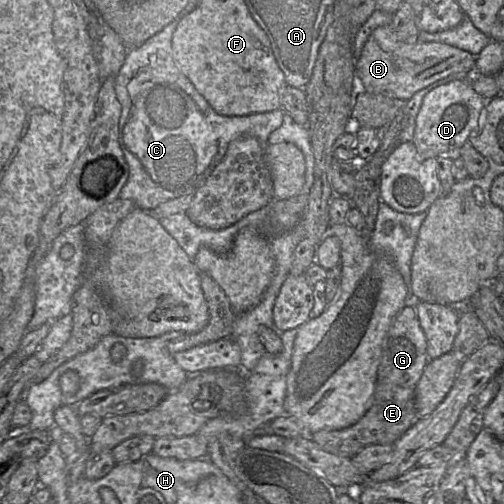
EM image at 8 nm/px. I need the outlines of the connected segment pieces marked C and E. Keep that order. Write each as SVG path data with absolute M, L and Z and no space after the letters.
M181 11L178 14L178 16L173 20L173 22L168 24L159 33L155 34L150 39L148 39L142 46L129 50L124 65L115 78L116 95L122 107L122 113L119 124L120 143L125 158L130 167L129 179L120 193L120 198L133 201L138 208L144 211L153 212L162 203L168 200L175 199L191 193L195 193L198 187L200 187L206 182L208 177L211 175L212 171L222 161L222 159L224 158L227 152L228 145L231 141L243 135L248 135L257 138L266 147L267 145L269 145L268 143L269 135L274 130L279 128L283 123L283 118L284 118L283 108L270 112L257 113L247 116L225 116L219 114L217 111L215 111L212 108L212 106L207 102L207 100L197 91L197 89L189 80L189 78L180 70L173 57L173 46L172 46L173 34L183 17L184 17L183 12Z
M377 379L373 403L357 423L343 429L322 429L312 434L311 438L326 452L353 458L366 446L394 444L418 419L420 417L415 407L415 388Z

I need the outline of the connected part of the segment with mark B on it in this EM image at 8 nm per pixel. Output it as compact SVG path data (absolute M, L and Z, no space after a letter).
M380 26L369 35L355 60L357 91L362 89L406 102L417 91L437 81L465 79L476 74L475 58L467 51L441 42L400 41L390 26Z

